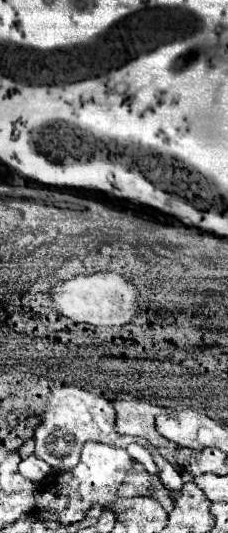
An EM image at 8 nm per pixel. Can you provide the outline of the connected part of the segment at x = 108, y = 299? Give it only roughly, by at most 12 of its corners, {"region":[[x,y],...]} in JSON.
{"region":[[113,272],[49,288],[51,308],[77,324],[123,326],[137,288]]}

